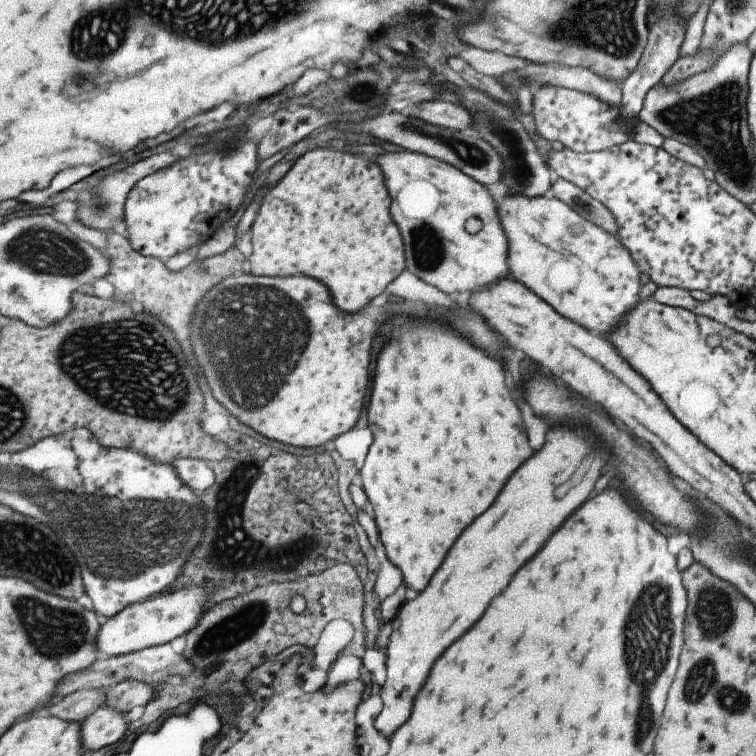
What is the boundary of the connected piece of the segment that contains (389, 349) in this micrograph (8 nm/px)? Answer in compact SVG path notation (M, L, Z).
M408 318L409 322L400 322L399 325L399 338L393 338L393 340L387 340L387 342L383 342L383 346L381 346L381 352L377 354L377 360L375 360L375 368L373 368L373 381L371 382L371 398L369 398L369 402L367 402L367 428L371 430L371 434L373 434L373 444L369 446L369 452L367 452L367 458L364 458L365 462L363 462L363 466L359 469L359 476L361 480L363 480L363 492L367 494L367 500L371 502L371 506L373 506L373 518L375 518L375 524L377 524L377 532L379 532L379 542L383 544L383 548L385 548L385 552L383 552L383 556L387 554L387 558L389 558L389 562L391 564L395 564L399 570L401 570L401 574L403 574L403 582L405 582L405 586L407 588L413 588L413 590L423 590L423 586L429 582L429 578L431 578L431 574L433 574L433 570L439 566L439 562L443 560L443 556L445 556L445 548L449 548L453 542L455 542L455 538L459 536L459 532L473 520L473 518L477 518L477 514L481 514L481 512L485 512L487 508L489 508L489 504L493 502L493 498L497 496L497 492L501 490L501 486L505 484L505 480L509 478L509 474L521 464L521 462L525 462L525 458L529 458L529 454L533 454L531 452L531 448L527 446L527 438L525 438L525 434L523 434L523 428L521 428L521 416L519 416L519 408L517 408L517 404L511 400L511 392L507 390L507 386L505 386L505 382L503 382L503 372L501 372L501 366L499 366L499 362L497 360L493 360L493 358L489 358L489 356L485 356L477 346L473 346L463 334L457 334L455 330L449 330L449 326L443 326L441 322L433 322L433 318Z

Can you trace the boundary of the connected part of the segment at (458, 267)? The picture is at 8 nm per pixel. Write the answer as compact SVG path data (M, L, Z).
M383 151L374 157L374 162L382 172L384 185L391 200L389 214L398 226L402 238L405 269L413 276L441 292L458 292L463 295L507 276L505 236L497 222L495 204L483 185L465 176L454 166L417 151Z

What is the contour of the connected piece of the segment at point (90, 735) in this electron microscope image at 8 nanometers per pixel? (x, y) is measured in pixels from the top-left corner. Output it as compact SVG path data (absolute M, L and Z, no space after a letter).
M99 706L79 725L80 748L85 751L96 751L114 745L123 736L128 722L123 720L126 714L111 707Z

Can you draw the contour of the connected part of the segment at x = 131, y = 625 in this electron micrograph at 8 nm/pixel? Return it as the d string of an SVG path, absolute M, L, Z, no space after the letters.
M187 587L174 593L163 592L141 603L131 604L109 617L97 629L94 638L96 656L98 659L114 657L168 643L192 629L211 606L213 603L208 602L207 590L205 592L201 588L187 590Z

